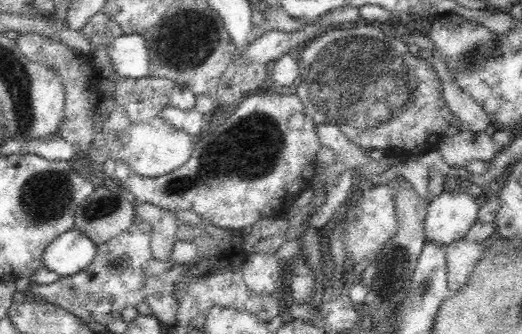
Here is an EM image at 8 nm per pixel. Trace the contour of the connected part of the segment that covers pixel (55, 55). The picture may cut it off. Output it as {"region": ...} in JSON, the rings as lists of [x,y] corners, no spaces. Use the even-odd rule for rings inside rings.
{"region":[[[26,33],[21,35],[17,42],[19,52],[23,56],[42,62],[45,66],[50,66],[62,78],[66,96],[64,114],[56,134],[73,145],[77,154],[87,151],[92,146],[93,135],[97,132],[98,123],[93,117],[93,111],[101,105],[102,101],[97,90],[100,87],[103,76],[93,67],[92,56],[75,54],[68,46],[65,46],[58,40],[51,39],[47,35]]]}

